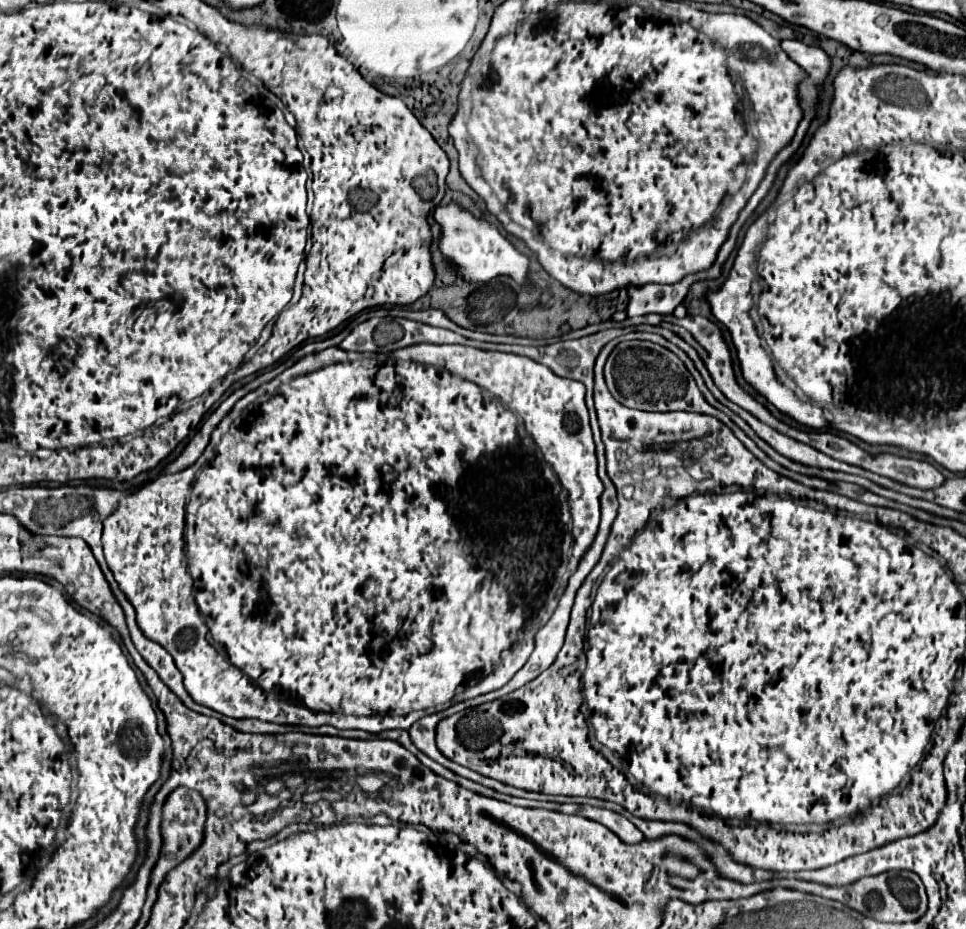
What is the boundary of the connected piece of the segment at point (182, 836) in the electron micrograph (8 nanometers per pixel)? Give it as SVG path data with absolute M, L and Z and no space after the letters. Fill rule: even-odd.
M179 787L175 789L167 803L163 805L163 823L161 823L161 833L163 833L163 855L159 859L159 863L155 865L153 869L153 875L151 875L151 885L147 889L147 901L145 901L145 907L153 907L155 903L155 897L157 897L157 891L159 891L159 885L163 883L165 875L177 867L181 861L187 859L187 855L191 855L191 851L195 851L201 843L203 843L203 827L205 827L205 819L207 819L207 805L205 805L205 799L193 791L193 789L187 789L187 787Z

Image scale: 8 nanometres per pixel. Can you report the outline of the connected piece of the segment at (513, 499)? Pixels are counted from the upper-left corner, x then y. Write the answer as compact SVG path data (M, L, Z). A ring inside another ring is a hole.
M417 343L417 345L413 345L413 347L405 347L405 349L397 349L397 351L395 351L395 352L393 352L393 353L371 353L371 355L367 355L367 354L362 354L362 353L357 353L357 352L351 352L351 351L347 351L347 353L349 353L349 361L341 361L341 363L333 363L333 365L331 365L331 367L321 367L321 369L317 369L317 371L313 371L313 373L311 373L311 355L307 355L307 357L303 357L303 359L299 359L299 361L297 361L297 363L295 363L295 365L293 365L293 367L289 367L289 369L285 369L285 371L283 371L283 372L282 372L282 373L281 373L281 374L279 374L279 375L278 375L278 376L277 376L277 377L276 377L276 378L274 378L274 379L273 379L273 380L271 380L271 381L270 381L270 382L268 382L268 383L266 383L266 384L263 384L263 385L262 385L262 386L260 386L260 387L259 387L259 388L257 388L257 389L256 389L256 390L254 390L254 391L252 391L252 392L251 392L251 393L248 393L248 394L247 394L247 395L246 395L246 396L244 396L244 397L243 397L243 398L241 398L241 399L240 399L240 400L239 400L239 401L238 401L238 402L237 402L237 403L236 403L236 404L235 404L235 405L234 405L234 407L233 407L233 409L232 409L232 410L231 410L231 411L230 411L230 412L229 412L229 414L228 414L228 415L227 415L227 416L226 416L226 417L225 417L225 418L224 418L224 419L223 419L223 420L222 420L222 421L221 421L221 422L220 422L220 423L219 423L219 425L218 425L218 426L217 426L217 427L219 427L219 428L216 428L216 429L215 429L215 430L214 430L214 431L213 431L213 433L212 433L212 434L211 434L211 439L210 439L210 442L209 442L209 444L208 444L208 445L207 445L207 447L206 447L206 449L205 449L205 451L203 451L203 453L205 453L205 455L201 455L201 457L199 457L199 461L197 461L197 463L194 463L194 464L193 464L193 465L191 465L191 466L190 466L190 467L187 467L187 469L185 469L185 471L179 471L179 473L169 473L169 475L159 475L159 477L157 477L157 479L155 479L155 481L151 481L151 483L147 483L147 485L143 485L143 487L141 487L141 489L139 489L139 491L137 491L137 493L133 493L133 495L127 495L127 497L125 497L125 499L121 499L121 501L119 501L119 505L117 505L117 507L115 507L115 511L113 511L113 513L111 513L111 515L109 515L109 517L107 517L107 519L105 519L105 521L103 521L103 549L105 549L105 559L107 559L107 565L109 565L109 569L111 569L111 573L113 573L113 577L115 577L115 581L117 581L117 583L119 583L119 589L121 589L121 591L123 591L123 593L125 593L125 597L127 597L127 599L129 599L129 603L131 603L131 605L133 605L133 607L135 607L135 613L137 613L137 625L139 625L139 629L141 629L141 631L143 631L143 633L145 633L145 635L147 635L147 637L149 637L149 639L151 639L151 641L155 641L155 643L159 643L159 645L161 645L161 647L163 647L163 649L165 649L165 651L167 651L167 653L169 653L169 655L171 655L171 657L173 657L173 659L175 659L175 665L177 665L177 669L179 669L179 671L181 671L181 675L183 675L183 679L185 679L185 689L187 689L187 693L189 693L189 695L191 695L191 697L193 697L193 701L195 701L195 703L199 703L199 705L205 705L205 707L211 707L211 709L215 709L215 711L217 711L217 713L221 713L221 715L227 715L227 717L235 717L235 719L261 719L261 721L271 721L271 723L281 723L281 725L307 725L307 727L319 727L319 725L333 725L333 727L337 727L337 729L363 729L363 731L369 731L369 733L381 733L381 731L387 731L387 729L409 729L409 727L411 727L411 725L413 725L413 723L415 723L415 721L417 721L417 719L421 719L421 717L419 717L419 713L417 713L417 711L421 711L421 713L425 713L425 709L435 709L435 711L441 711L441 709L445 709L445 707L447 707L447 705L453 705L453 703L457 703L457 701L465 701L465 699L473 699L473 697L477 697L477 695L481 695L481 693L489 693L489 691L495 691L495 689L499 689L499 687L503 687L503 685L505 685L505 683L507 683L507 681L509 681L509 679L511 679L511 677L513 677L513 675L515 675L515 673L517 673L517 671L519 671L519 669L521 669L521 667L523 667L523 665L525 665L525 663L527 663L527 659L529 659L529 653L531 653L531 651L533 651L533 637L535 637L535 633L537 633L537 631L539 631L539 629L541 629L541 627L543 627L543 625L545 625L545 623L547 623L547 621L549 621L549 619L551 619L551 615L553 615L553 611L555 611L555 607L557 607L557 603L559 603L559 599L561 599L561 595L563 595L563 591L565 591L565 587L567 587L567 581L569 581L569 577L571 577L571 573L573 573L573 571L575 571L575 569L577 569L577 565L579 565L579 561L581 561L581 557L583 557L583 555L585 555L585 551L587 551L587 549L589 549L589 545L591 545L591 543L593 543L593 539L595 539L595 535L597 535L597 527L599 527L599 517L601 517L601 505L599 505L599 497L601 497L601 493L603 493L603 483L601 483L601 479L599 479L599 477L597 477L597 457L595 457L595 443L593 443L593 433L591 433L591 425L589 425L589 413L587 413L587 407L585 407L585 385L583 385L583 383L579 383L579 381L573 381L573 379L563 379L563 377L557 377L557 375L555 375L555 373L553 373L553 371L551 371L551 369L549 369L549 367L545 367L545 365L541 365L541 363L537 363L537 361L533 361L533 359L529 359L529 357L521 357L521 355L513 355L513 353L499 353L499 351L483 351L483 349L475 349L475 347L465 347L465 345L431 345L431 343ZM513 411L515 411L515 413L517 413L517 415L519 415L519 417L521 417L521 419L523 419L523 423L525 423L525 429L527 429L527 431L529 431L529 433L531 433L531 437L533 437L533 441L535 441L535 443L537 443L537 445L539 445L539 447L541 447L541 449L539 449L539 447L537 447L537 445L535 445L535 443L533 443L533 441L531 441L531 439L529 439L529 437L527 437L527 435L525 435L525 433L523 433L523 427L521 427L521 421L519 421L519 417L517 417L517 415L515 415L515 413L513 413ZM477 449L479 449L479 453L481 453L481 455L483 455L483 457L485 457L485 459L487 459L487 461L485 461L485 459L483 459L483 461L477 461L477 463L465 463L465 455L471 455L471 453L475 453L475 451L477 451ZM489 457L499 457L499 459L501 459L501 467L497 467L497 463L495 463L495 461L489 461ZM503 467L505 467L505 471L511 471L511 475L509 475L509 483L511 483L511 485L521 485L521 497L519 497L519 493L517 493L517 489L511 489L511 485L507 485L507 475L505 475L505 471L503 471ZM243 475L245 475L245 479L247 479L247 475L249 475L249 479L251 479L251 477L253 477L253 479L251 479L251 485L247 485L247 483L245 483L245 479L243 479ZM243 497L245 497L245 499L247 499L247 503L251 503L251 511L247 511L247 513L245 513L245 517L247 517L247 515L249 515L249 517L247 517L247 519L243 519Z

